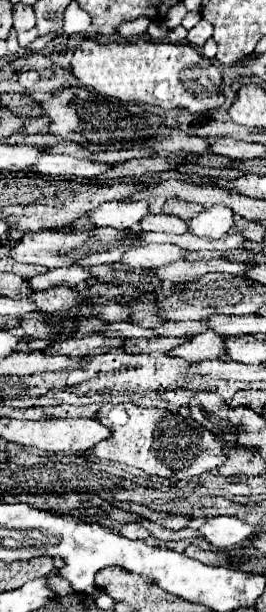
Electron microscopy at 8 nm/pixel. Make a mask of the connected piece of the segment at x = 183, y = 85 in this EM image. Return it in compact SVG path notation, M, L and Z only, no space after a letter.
M83 37L73 51L71 73L85 87L119 101L149 103L163 109L185 107L191 113L221 107L225 101L219 69L187 43L149 39L99 43L93 37Z

